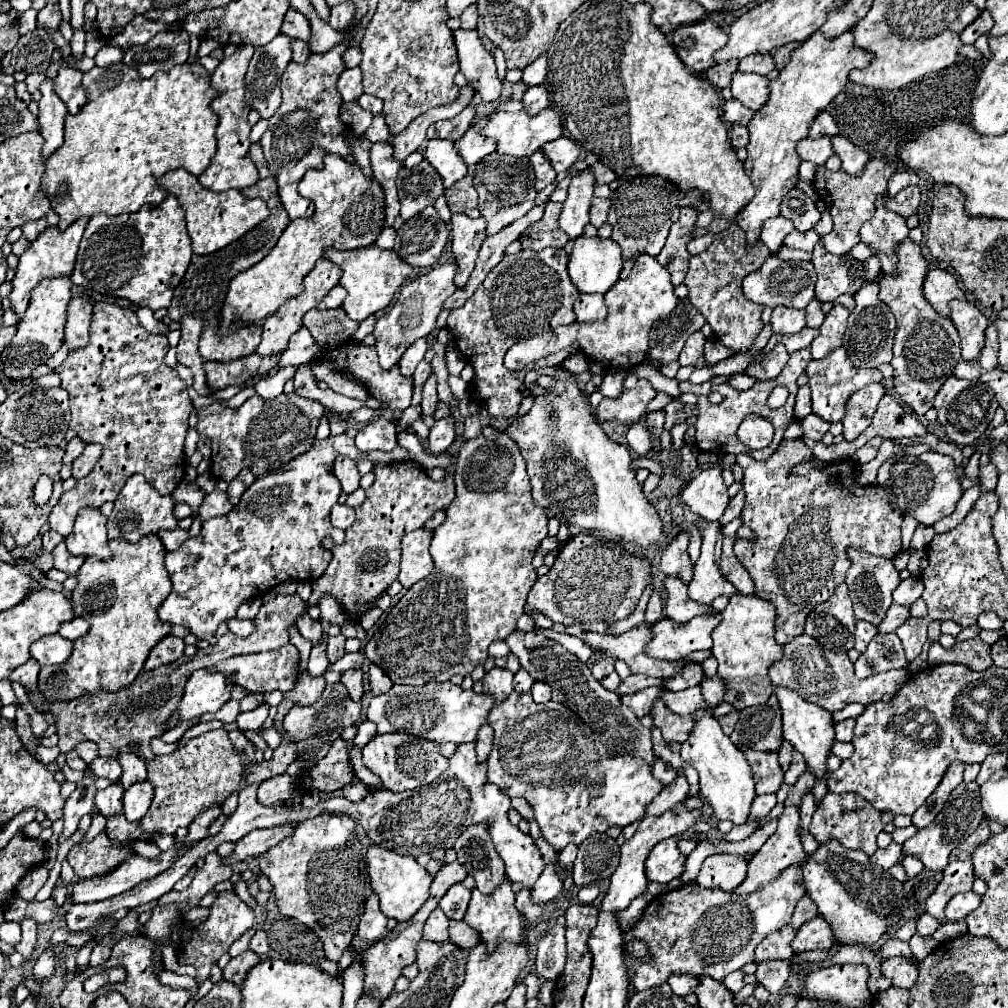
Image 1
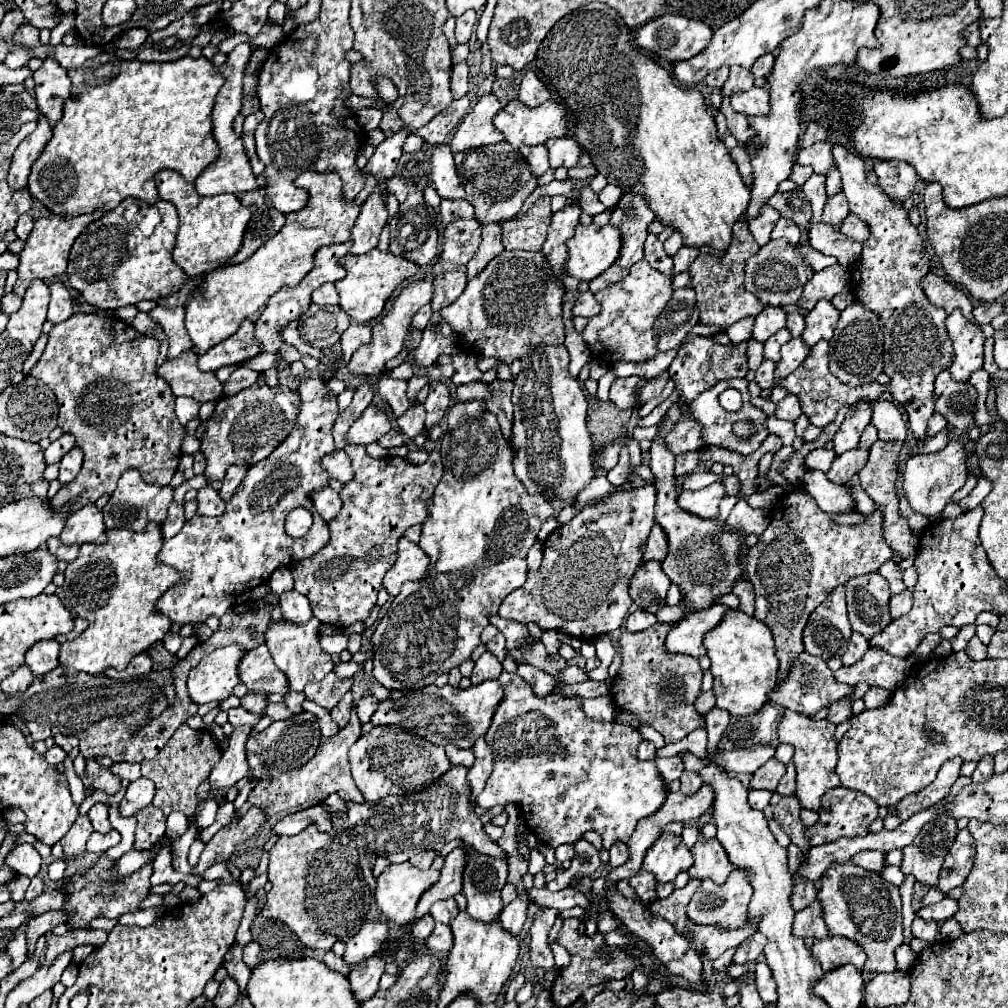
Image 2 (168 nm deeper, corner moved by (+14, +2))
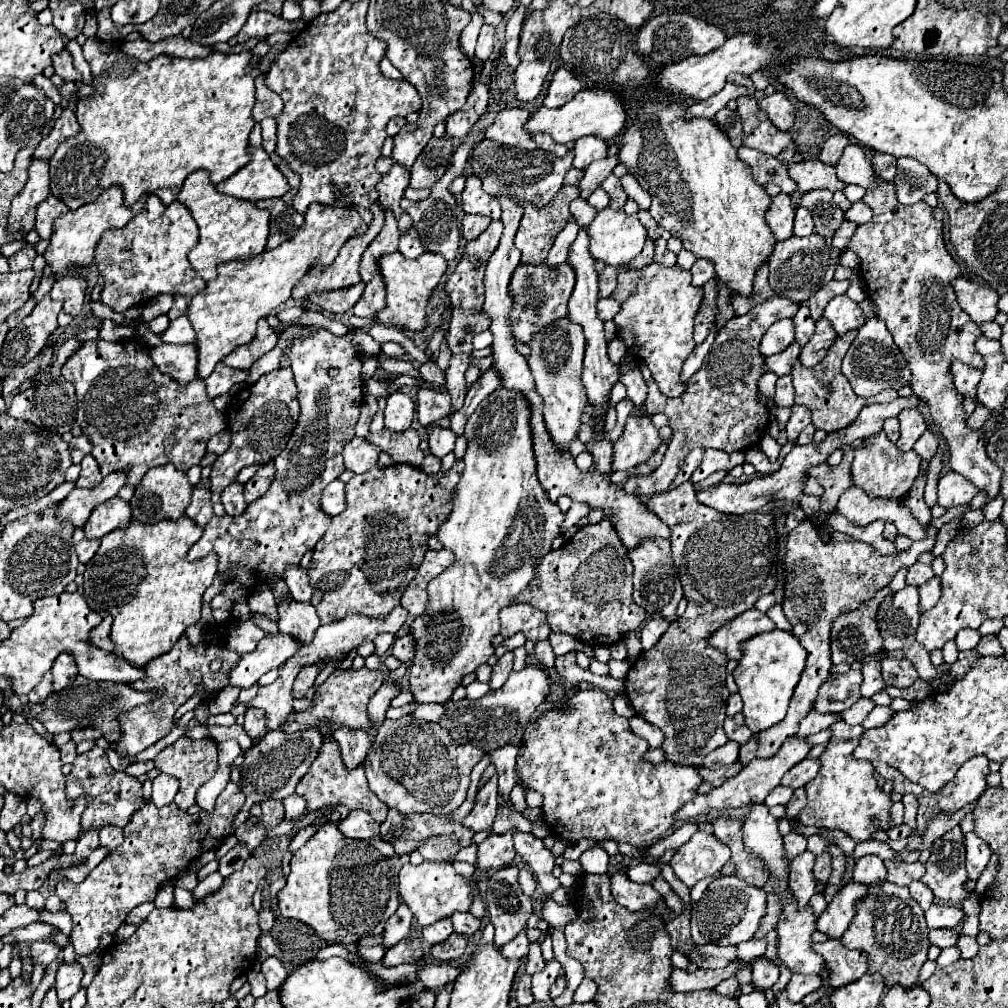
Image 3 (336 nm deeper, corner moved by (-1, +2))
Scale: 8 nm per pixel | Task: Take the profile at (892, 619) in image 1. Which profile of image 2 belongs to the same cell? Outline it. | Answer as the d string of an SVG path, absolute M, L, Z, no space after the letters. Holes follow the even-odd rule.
M904 590L902 594L890 598L888 610L890 610L892 618L898 618L898 616L906 614L910 608L912 608L912 590Z

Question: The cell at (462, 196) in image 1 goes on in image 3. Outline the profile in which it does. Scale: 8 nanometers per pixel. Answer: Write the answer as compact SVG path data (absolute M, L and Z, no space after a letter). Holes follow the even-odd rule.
M465 216L463 218L463 238L465 240L475 240L479 234L483 234L487 230L487 226L491 224L491 220L487 220L485 216Z

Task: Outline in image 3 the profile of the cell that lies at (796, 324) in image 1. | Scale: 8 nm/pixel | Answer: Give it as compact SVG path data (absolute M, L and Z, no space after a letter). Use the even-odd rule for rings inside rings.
M787 318L787 320L777 320L769 332L761 338L761 356L767 358L767 356L773 356L773 354L779 354L783 352L795 338L795 328L793 328L793 320Z

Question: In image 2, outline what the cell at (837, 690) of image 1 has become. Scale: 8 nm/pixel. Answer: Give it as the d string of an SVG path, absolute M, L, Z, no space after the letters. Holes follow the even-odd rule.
M800 652L794 660L794 664L788 668L786 678L778 680L776 686L770 692L770 702L776 702L784 708L790 708L794 712L806 714L806 716L814 716L816 712L820 712L822 708L834 704L836 700L840 700L840 696L850 696L854 694L854 686L848 684L840 684L832 670L826 666L826 660L820 656L812 656L808 652Z

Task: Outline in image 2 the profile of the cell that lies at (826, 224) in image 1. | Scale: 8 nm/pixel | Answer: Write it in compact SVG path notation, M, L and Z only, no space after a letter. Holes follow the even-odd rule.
M824 222L814 224L808 236L810 236L810 246L812 248L820 250L822 254L836 256L838 262L844 264L844 266L852 266L860 258L862 246L848 240L842 234L836 234L830 224L824 224Z

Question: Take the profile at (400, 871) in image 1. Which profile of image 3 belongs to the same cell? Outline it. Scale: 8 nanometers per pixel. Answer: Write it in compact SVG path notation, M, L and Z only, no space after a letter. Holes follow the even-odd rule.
M423 862L421 866L405 864L399 872L401 898L411 908L413 916L421 926L431 926L437 920L447 918L455 912L469 912L473 902L471 884L479 884L479 880L475 876L467 880L465 876L457 874L451 862Z

